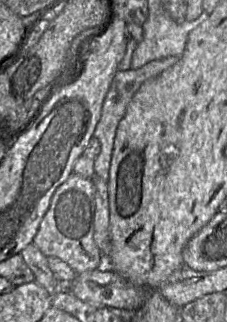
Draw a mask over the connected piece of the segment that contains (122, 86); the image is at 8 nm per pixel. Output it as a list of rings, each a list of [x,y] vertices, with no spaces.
[[[172,56],[164,59],[153,60],[139,69],[129,69],[126,71],[117,71],[115,73],[115,76],[113,77],[113,80],[103,102],[101,117],[93,134],[93,136],[100,142],[100,152],[94,159],[95,174],[91,179],[93,184],[96,179],[103,179],[104,181],[107,181],[109,178],[109,169],[117,127],[121,119],[124,117],[127,106],[130,103],[135,92],[145,81],[160,75],[163,71],[173,66],[177,61],[178,58]]]

